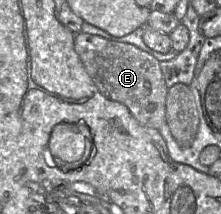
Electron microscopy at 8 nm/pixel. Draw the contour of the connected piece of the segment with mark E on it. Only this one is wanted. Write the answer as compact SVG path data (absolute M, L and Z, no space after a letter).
M78 33L74 37L75 51L100 93L109 100L125 105L143 126L159 130L165 122L165 83L160 62L134 45L109 41L99 36Z

